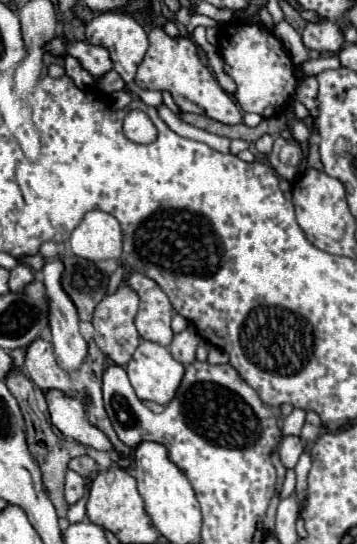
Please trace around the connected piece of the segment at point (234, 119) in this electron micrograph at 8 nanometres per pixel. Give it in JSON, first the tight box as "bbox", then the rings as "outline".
{"bbox":[135,29,241,125],"outline":[[[163,29],[149,31],[149,49],[137,69],[135,83],[143,89],[169,91],[181,111],[205,113],[207,117],[227,123],[227,125],[241,123],[241,109],[231,99],[231,95],[221,89],[221,85],[215,81],[211,71],[199,59],[197,45],[189,37],[181,37],[181,35],[169,37]]]}

